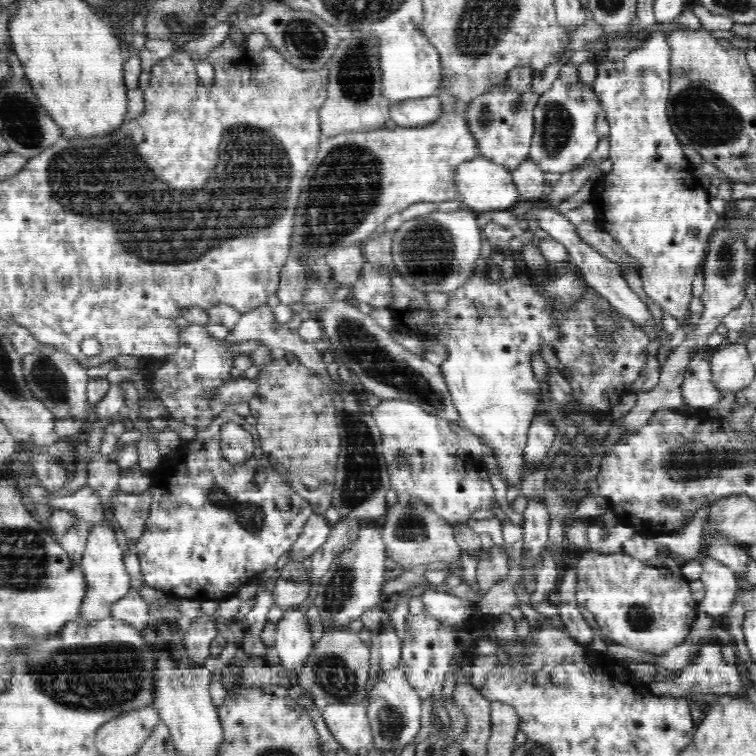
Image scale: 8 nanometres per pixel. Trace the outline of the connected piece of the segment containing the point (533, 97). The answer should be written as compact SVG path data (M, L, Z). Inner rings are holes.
M503 81L465 105L466 122L475 143L478 144L481 156L506 168L510 173L521 167L521 164L529 159L535 132L533 110L538 101L539 97L535 92L530 90L518 93L516 89L509 88L509 85ZM516 102L518 102L518 108L514 107Z

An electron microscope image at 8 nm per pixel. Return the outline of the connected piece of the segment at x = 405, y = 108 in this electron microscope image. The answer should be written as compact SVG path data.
M437 95L422 99L405 100L402 103L392 103L389 118L397 127L430 126L441 118L442 104Z

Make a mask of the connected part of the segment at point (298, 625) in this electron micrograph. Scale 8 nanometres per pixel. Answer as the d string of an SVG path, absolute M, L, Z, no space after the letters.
M298 607L283 613L276 624L275 650L283 667L298 670L304 668L315 644L312 642L309 620Z

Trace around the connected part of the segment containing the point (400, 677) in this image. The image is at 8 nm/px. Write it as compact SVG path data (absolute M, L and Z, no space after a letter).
M399 668L380 672L374 685L376 686L371 688L369 701L366 704L374 747L386 752L404 749L406 745L414 742L414 737L420 730L420 714L422 714L420 705L422 700Z

